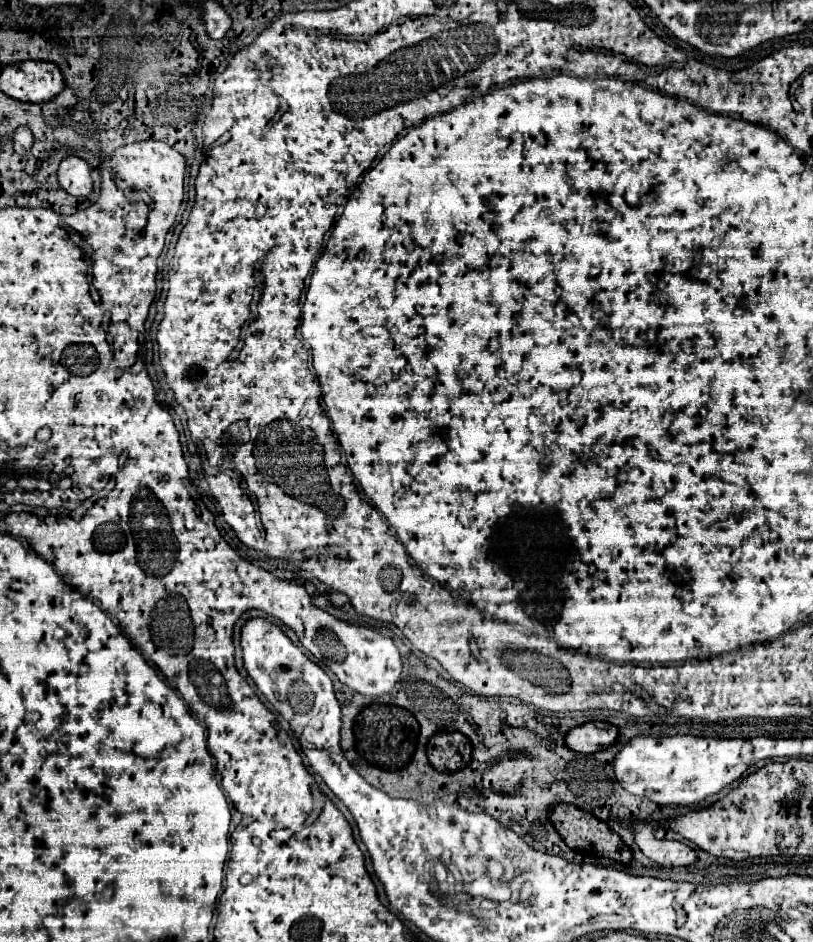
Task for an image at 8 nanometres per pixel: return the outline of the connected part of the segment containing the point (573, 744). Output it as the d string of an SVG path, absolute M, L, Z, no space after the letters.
M588 722L580 728L574 728L566 736L566 746L574 752L594 754L610 748L618 740L618 728L608 722Z

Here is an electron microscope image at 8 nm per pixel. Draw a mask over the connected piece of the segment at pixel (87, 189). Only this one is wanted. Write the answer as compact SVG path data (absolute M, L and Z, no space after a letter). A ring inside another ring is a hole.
M66 156L58 168L60 186L72 196L92 194L92 174L86 160L78 156Z

